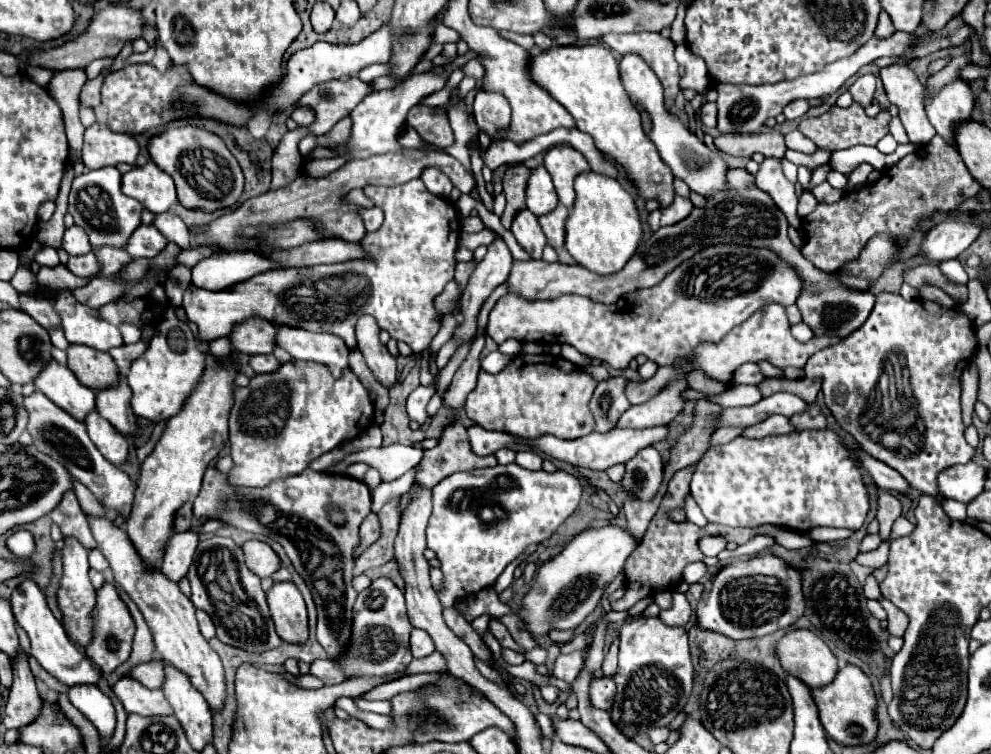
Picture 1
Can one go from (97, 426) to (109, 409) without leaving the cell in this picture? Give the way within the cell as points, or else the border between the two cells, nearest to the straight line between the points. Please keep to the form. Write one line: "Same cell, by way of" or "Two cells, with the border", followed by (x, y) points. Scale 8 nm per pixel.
Two cells, with the border (95, 410), (102, 417), (104, 417), (106, 421), (109, 421), (112, 424), (112, 427), (115, 427), (120, 433), (123, 433), (126, 437), (128, 437)

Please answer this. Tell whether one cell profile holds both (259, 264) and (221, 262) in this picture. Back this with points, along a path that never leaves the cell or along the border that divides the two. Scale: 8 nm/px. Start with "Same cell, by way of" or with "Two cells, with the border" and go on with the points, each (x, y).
Same cell, by way of (238, 266)

